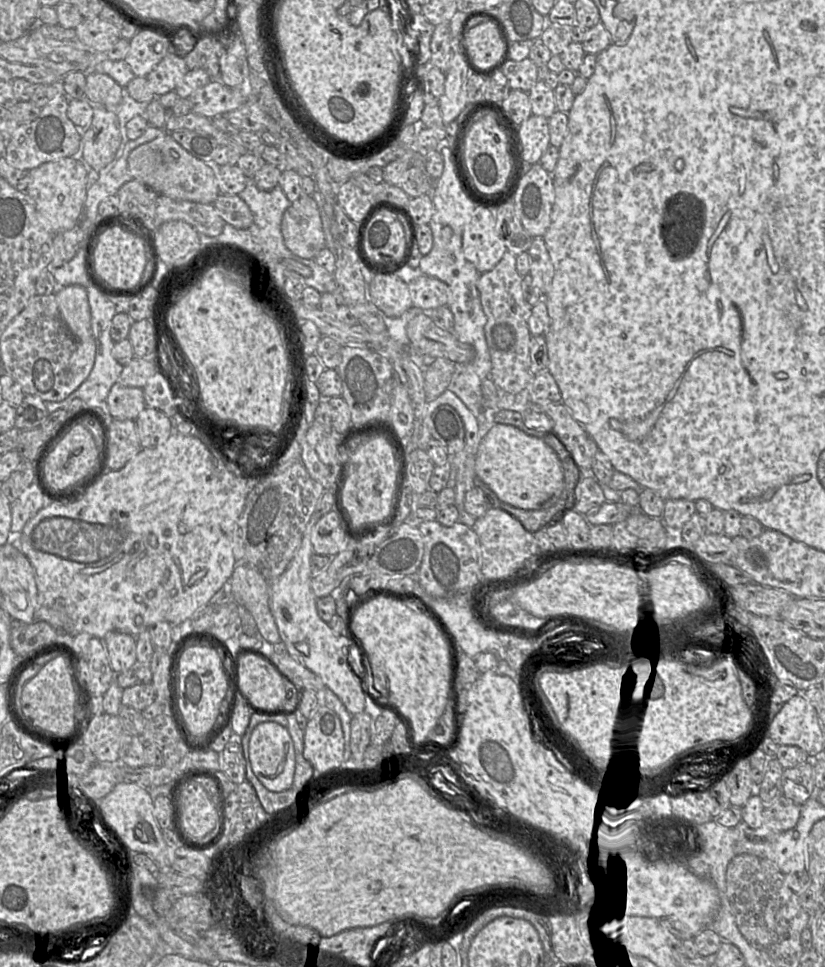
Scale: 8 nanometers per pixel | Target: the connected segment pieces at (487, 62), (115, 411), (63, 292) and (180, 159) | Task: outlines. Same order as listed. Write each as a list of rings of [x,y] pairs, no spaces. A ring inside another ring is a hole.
[[[491,22],[473,27],[467,36],[467,46],[474,63],[482,70],[495,66],[505,52],[497,28]]]
[[[115,383],[106,399],[110,413],[114,419],[135,420],[146,407],[143,388],[123,386]]]
[[[81,285],[59,287],[56,295],[61,317],[74,336],[91,334],[91,312],[86,289]]]
[[[170,134],[133,149],[127,164],[133,179],[174,200],[213,204],[220,194],[213,166],[190,154]]]

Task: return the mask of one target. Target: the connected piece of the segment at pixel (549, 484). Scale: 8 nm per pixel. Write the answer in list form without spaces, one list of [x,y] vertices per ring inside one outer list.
[[[495,423],[482,439],[475,473],[500,500],[521,509],[550,508],[560,501],[564,489],[563,467],[556,452],[542,438],[507,424]]]

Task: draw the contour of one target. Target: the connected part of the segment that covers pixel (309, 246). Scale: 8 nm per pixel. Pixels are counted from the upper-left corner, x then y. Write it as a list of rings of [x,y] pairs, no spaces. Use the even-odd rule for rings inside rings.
[[[303,192],[283,214],[281,231],[286,247],[296,256],[314,259],[325,247],[321,213],[312,195]]]

